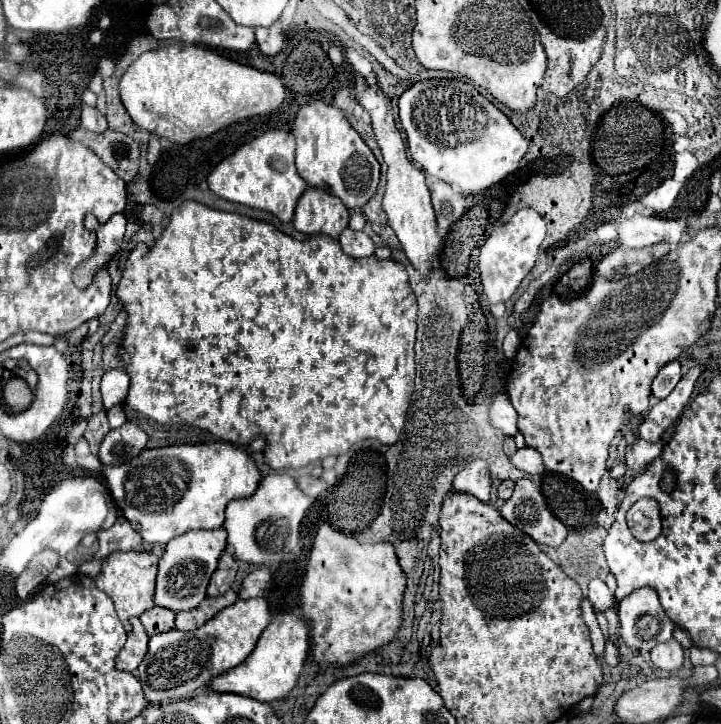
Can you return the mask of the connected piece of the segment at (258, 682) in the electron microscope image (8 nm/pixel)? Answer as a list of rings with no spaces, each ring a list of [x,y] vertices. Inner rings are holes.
[[[281,613],[271,621],[269,629],[265,629],[265,633],[261,635],[261,641],[257,641],[257,649],[253,649],[253,653],[241,665],[237,665],[237,669],[213,677],[213,681],[209,681],[207,685],[217,693],[235,693],[257,701],[283,699],[295,687],[297,677],[307,661],[307,651],[309,635],[301,615]]]

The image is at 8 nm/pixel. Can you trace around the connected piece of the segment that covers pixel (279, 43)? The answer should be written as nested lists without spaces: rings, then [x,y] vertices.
[[[273,23],[269,29],[255,29],[257,45],[263,55],[277,55],[283,47],[283,31],[279,23]]]

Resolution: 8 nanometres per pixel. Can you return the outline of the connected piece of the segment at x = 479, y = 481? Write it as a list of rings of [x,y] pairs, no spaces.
[[[475,459],[467,463],[453,481],[453,491],[461,493],[471,493],[483,503],[489,503],[489,493],[491,493],[491,475],[487,469],[487,463],[481,459]]]

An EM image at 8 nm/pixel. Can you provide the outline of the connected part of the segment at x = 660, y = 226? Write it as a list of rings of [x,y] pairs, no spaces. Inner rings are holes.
[[[635,215],[623,221],[619,239],[623,241],[625,247],[641,249],[655,243],[679,243],[685,229],[687,229],[687,221]]]

